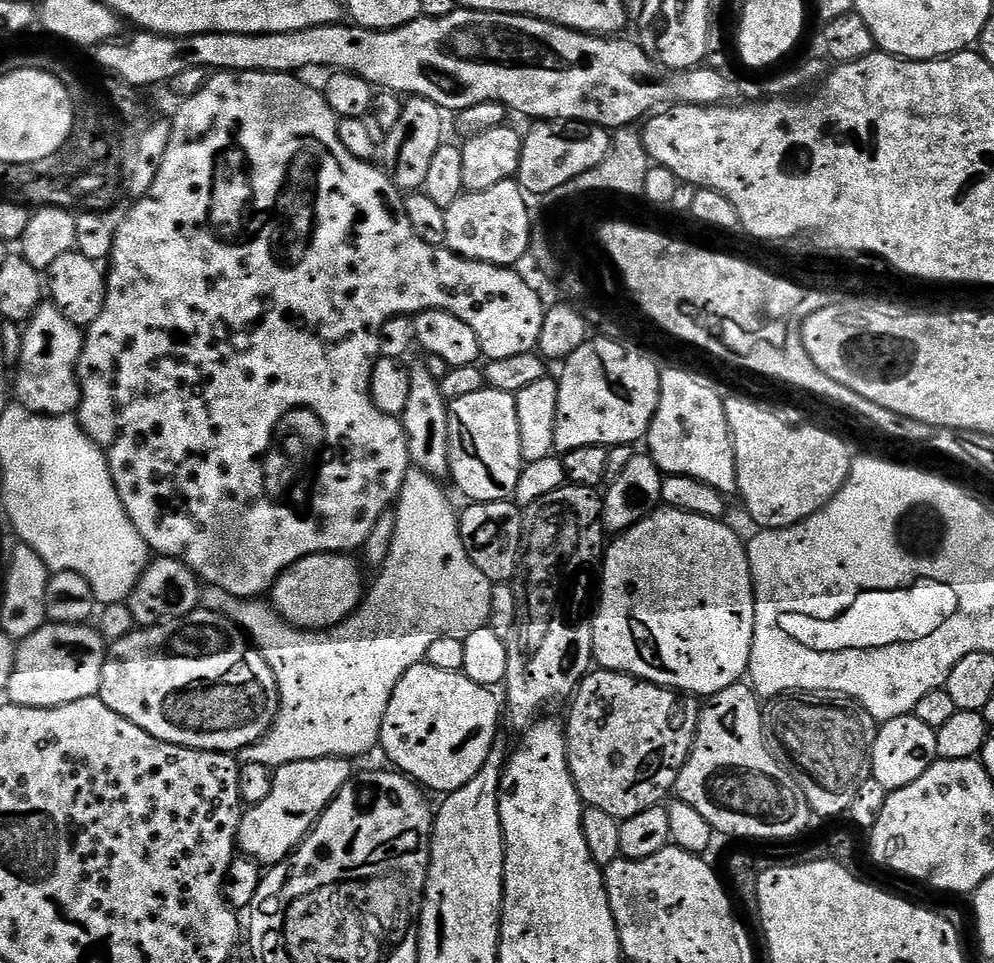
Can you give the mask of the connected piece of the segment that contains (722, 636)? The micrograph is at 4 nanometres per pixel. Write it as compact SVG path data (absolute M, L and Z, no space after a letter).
M670 507L657 510L644 520L639 520L632 528L619 533L616 540L607 545L602 556L602 584L604 589L598 592L598 607L592 617L594 642L592 655L601 669L610 672L624 672L636 676L639 680L648 680L663 688L672 688L675 692L687 694L693 698L711 698L717 696L726 686L741 683L748 675L750 650L754 642L754 602L756 595L752 589L752 575L748 561L748 549L745 541L732 528L727 528L724 520L702 518L698 514L686 514Z

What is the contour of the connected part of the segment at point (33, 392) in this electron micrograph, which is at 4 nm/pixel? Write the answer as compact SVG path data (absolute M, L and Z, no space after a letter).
M45 302L40 309L32 315L22 332L21 360L14 369L14 396L22 406L26 406L31 412L37 412L43 416L71 416L80 406L80 378L78 369L80 355L84 349L85 333L77 328L56 309L56 305Z

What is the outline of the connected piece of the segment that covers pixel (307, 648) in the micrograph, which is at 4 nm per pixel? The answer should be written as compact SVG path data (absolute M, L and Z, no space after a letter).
M413 467L406 474L394 505L394 542L383 568L379 569L380 580L373 584L371 581L360 607L343 624L334 628L293 628L276 613L271 603L263 599L231 596L226 594L226 590L211 586L203 589L203 607L209 612L227 616L244 629L262 658L266 658L270 670L274 670L274 678L278 682L280 709L272 729L239 752L241 765L261 764L267 770L275 770L290 762L335 756L357 758L367 752L377 751L382 734L382 718L386 718L386 706L390 706L390 694L394 694L394 686L402 682L406 670L425 663L430 646L434 646L438 638L458 638L464 641L470 634L474 634L474 630L487 625L494 584L470 560L460 536L457 509L452 509L444 487L441 481L420 468Z

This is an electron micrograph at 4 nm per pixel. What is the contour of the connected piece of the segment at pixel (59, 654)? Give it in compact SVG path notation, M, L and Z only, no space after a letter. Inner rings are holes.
M45 623L34 634L19 641L7 699L27 708L53 708L97 695L105 655L106 641L95 627L88 624Z

